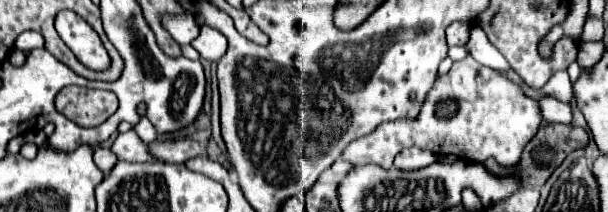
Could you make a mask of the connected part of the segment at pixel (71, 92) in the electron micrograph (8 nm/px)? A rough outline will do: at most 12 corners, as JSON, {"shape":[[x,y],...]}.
{"shape":[[62,89],[56,109],[82,127],[104,123],[110,91]]}

